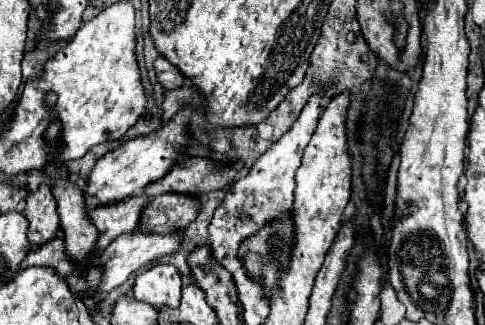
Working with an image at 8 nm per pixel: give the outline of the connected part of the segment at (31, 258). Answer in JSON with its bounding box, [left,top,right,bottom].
[22,235,74,277]

